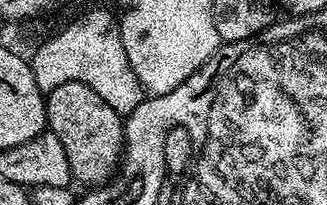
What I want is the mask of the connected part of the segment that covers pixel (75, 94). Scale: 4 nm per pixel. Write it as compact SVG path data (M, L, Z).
M66 81L58 89L47 92L47 130L53 131L70 157L72 178L78 184L103 185L113 178L124 153L124 119L117 111L110 109L90 85L78 81Z

